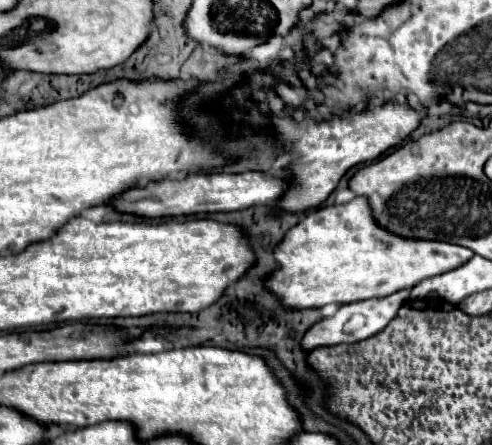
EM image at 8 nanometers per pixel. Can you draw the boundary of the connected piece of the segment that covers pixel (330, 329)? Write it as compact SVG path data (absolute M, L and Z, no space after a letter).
M398 290L390 296L382 296L382 298L370 298L370 300L360 300L360 302L350 302L344 304L332 318L324 318L320 322L316 322L306 336L302 338L302 346L306 350L314 350L318 346L330 346L330 344L350 344L350 342L358 342L364 338L370 338L374 334L378 334L380 330L384 330L392 318L396 318L400 306L408 300L408 290Z

